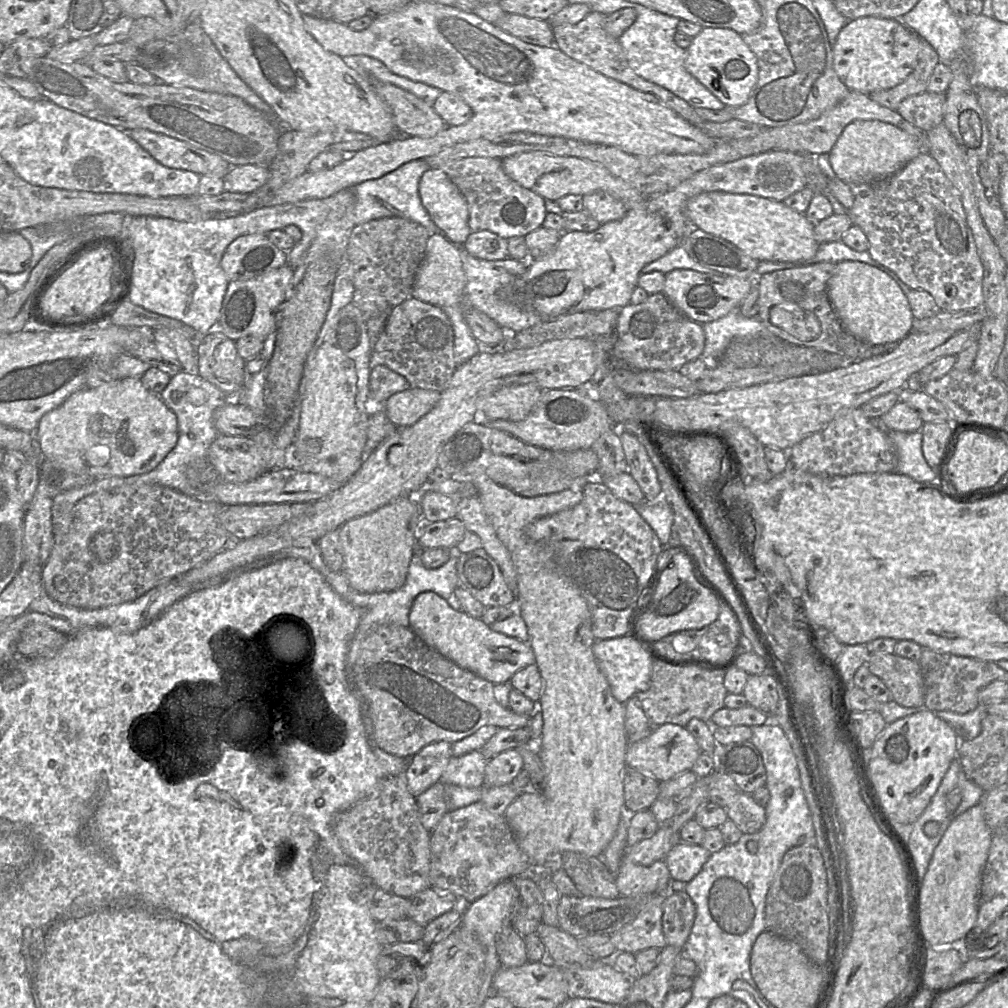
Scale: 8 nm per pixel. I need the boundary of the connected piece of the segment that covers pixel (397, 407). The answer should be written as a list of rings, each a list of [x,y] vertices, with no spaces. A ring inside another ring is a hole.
[[[410,388],[391,396],[384,404],[388,419],[396,427],[410,427],[434,408],[440,393]]]

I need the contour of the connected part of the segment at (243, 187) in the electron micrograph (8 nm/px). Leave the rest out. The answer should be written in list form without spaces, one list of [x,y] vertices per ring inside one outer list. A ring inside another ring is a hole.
[[[231,166],[224,178],[226,191],[251,193],[262,187],[269,179],[270,170],[265,166]]]

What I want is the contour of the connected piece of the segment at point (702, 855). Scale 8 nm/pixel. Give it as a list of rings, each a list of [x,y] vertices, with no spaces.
[[[678,842],[668,852],[664,862],[671,881],[676,885],[685,885],[701,871],[710,856],[711,853],[701,845]]]

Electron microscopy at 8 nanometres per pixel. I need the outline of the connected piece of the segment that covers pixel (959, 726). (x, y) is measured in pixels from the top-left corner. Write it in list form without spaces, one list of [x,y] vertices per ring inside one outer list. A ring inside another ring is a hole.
[[[985,705],[965,714],[951,711],[933,711],[934,714],[948,723],[960,741],[972,740],[981,732],[981,722],[988,715]]]

